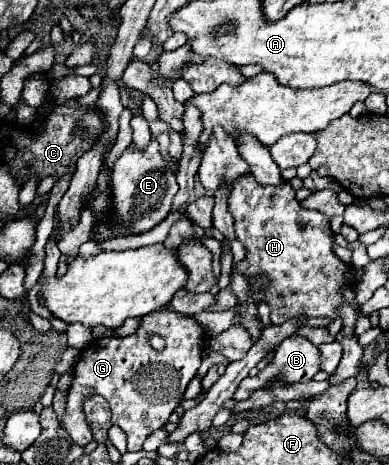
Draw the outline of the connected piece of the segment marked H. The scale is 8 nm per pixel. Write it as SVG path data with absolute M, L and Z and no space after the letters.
M252 174L248 178L240 178L236 186L232 188L228 196L228 210L234 218L236 238L246 248L246 258L238 264L234 264L234 270L242 274L244 278L268 278L268 286L264 290L252 290L252 298L256 302L266 302L270 306L270 318L272 324L282 324L290 318L338 318L342 320L342 332L344 336L352 336L356 328L356 320L362 314L360 304L348 302L342 294L344 286L354 286L354 268L346 262L342 262L334 250L332 250L332 230L330 230L330 218L316 212L306 210L296 200L296 194L292 186L286 182L286 186L260 186Z

